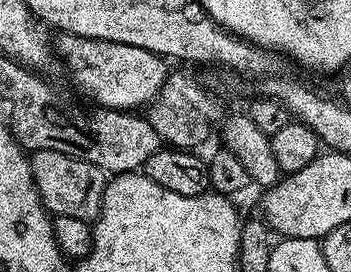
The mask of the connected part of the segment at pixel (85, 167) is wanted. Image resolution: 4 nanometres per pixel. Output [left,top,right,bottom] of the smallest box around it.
[30,150,109,223]

